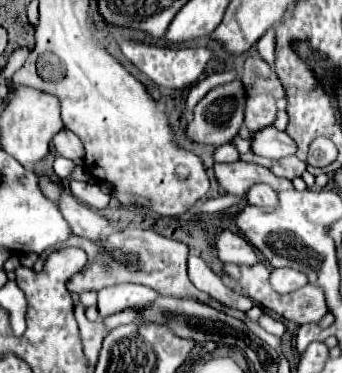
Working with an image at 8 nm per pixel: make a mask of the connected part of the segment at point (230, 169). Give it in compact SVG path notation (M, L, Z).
M238 160L232 164L214 164L214 172L216 172L220 186L228 194L246 196L254 184L268 184L268 186L272 186L274 192L294 190L294 186L288 178L274 176L268 168L258 166L258 164L250 164L244 160Z

